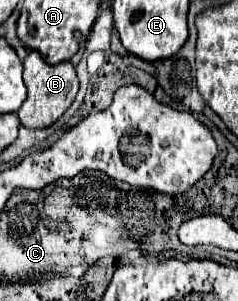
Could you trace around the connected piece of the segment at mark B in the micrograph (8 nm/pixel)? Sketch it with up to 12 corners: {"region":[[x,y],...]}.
{"region":[[23,60],[27,100],[17,110],[25,128],[47,128],[73,104],[71,62]]}

